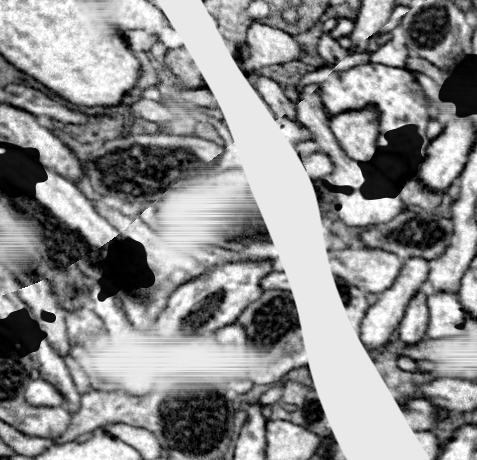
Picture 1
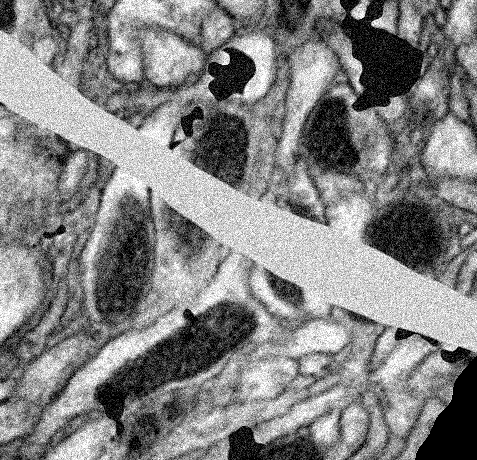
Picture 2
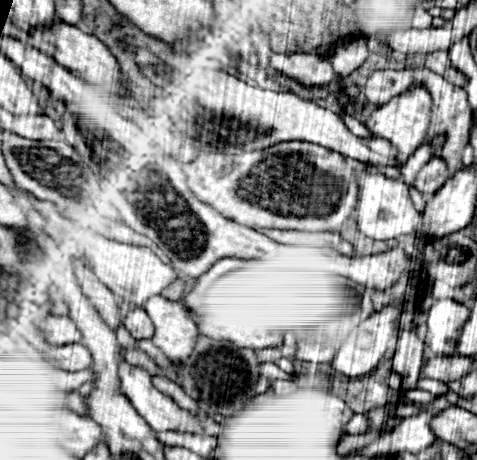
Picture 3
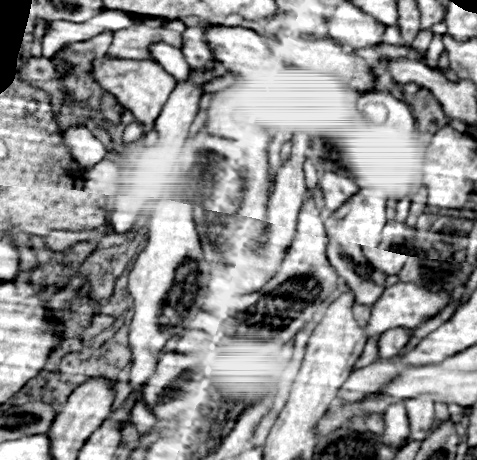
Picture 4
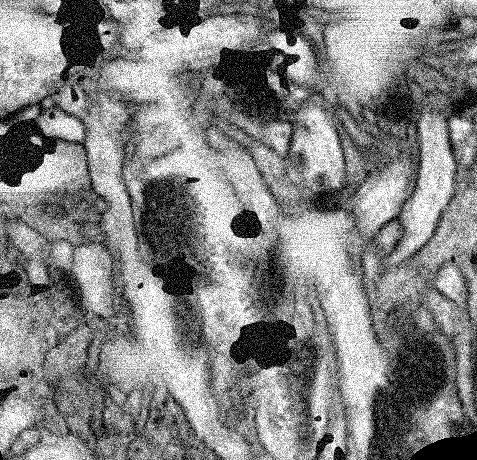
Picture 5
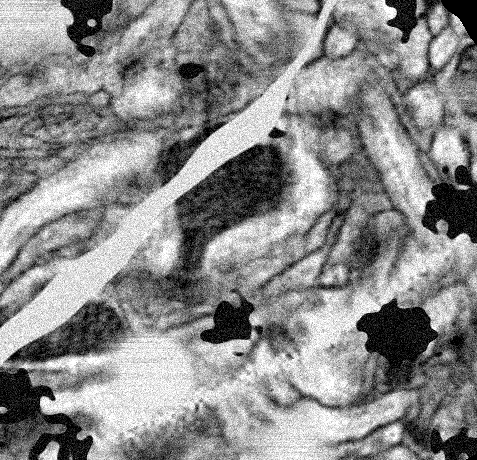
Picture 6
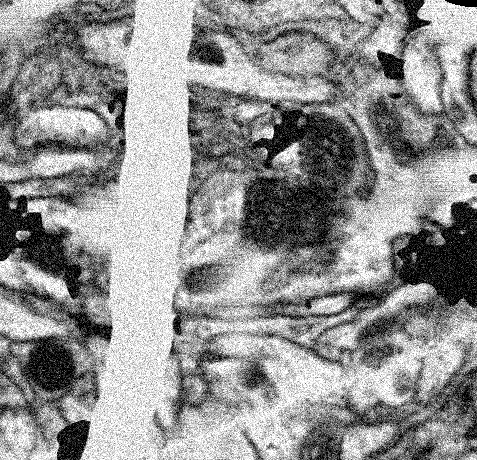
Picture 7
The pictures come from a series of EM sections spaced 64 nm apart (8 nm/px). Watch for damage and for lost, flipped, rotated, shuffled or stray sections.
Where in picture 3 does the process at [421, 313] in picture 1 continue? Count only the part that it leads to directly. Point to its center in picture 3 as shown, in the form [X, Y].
[407, 361]

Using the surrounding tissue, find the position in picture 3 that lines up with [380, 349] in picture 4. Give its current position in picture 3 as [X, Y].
[132, 318]

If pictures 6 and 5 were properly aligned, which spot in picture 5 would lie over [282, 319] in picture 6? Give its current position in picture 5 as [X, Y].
[311, 194]

